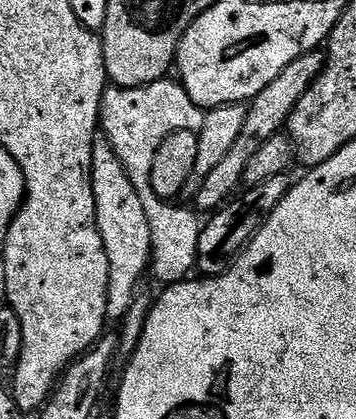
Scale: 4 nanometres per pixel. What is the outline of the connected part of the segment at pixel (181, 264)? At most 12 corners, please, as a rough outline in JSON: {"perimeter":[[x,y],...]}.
{"perimeter":[[182,83],[108,90],[101,132],[152,234],[163,286],[196,271],[201,227],[161,199],[153,158],[174,132],[198,133],[204,109]]}

